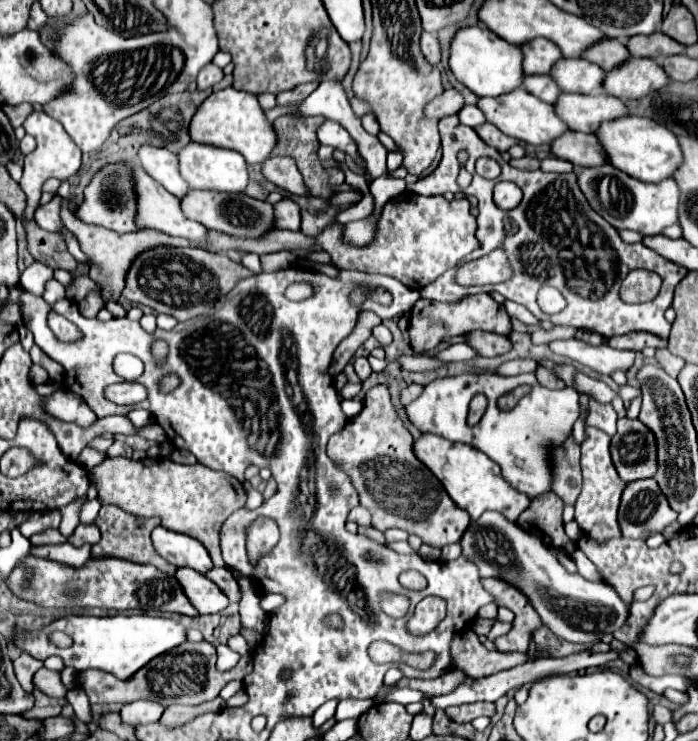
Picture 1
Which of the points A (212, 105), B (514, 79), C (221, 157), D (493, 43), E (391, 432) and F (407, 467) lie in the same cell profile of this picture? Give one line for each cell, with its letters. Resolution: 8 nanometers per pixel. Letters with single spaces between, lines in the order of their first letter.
A
B D
C
E F

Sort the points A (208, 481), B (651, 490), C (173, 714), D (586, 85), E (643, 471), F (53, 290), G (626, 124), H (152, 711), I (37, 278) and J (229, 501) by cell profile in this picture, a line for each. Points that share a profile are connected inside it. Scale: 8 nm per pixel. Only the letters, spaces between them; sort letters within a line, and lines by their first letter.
A J
B
C
D
E
F
G
H
I

